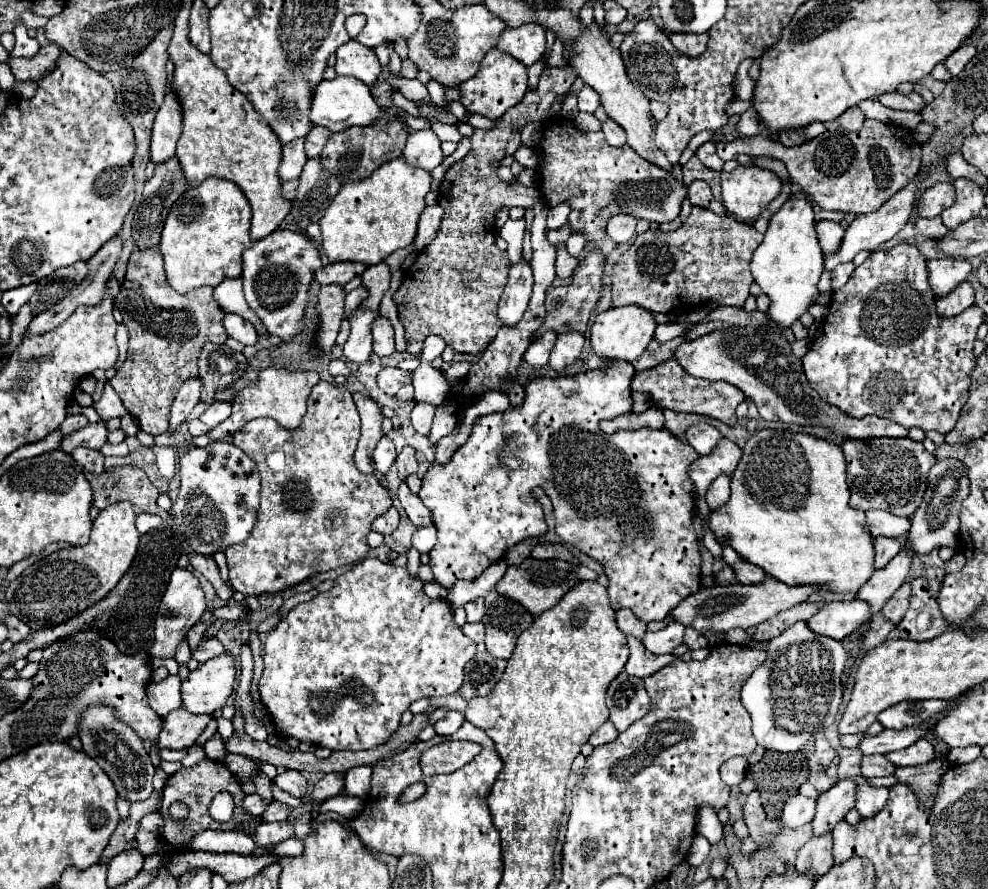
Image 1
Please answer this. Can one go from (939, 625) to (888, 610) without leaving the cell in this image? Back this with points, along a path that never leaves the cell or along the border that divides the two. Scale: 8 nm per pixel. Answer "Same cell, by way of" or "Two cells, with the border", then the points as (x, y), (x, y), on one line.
Two cells, with the border (896, 626), (903, 620), (903, 617), (905, 616), (905, 613), (907, 612), (907, 609), (910, 605), (910, 596), (912, 593), (910, 583)

